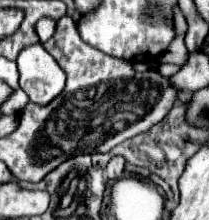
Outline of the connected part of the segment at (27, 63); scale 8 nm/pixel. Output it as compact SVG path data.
M42 43L28 45L18 55L20 87L32 103L46 105L54 99L66 81L66 73Z

